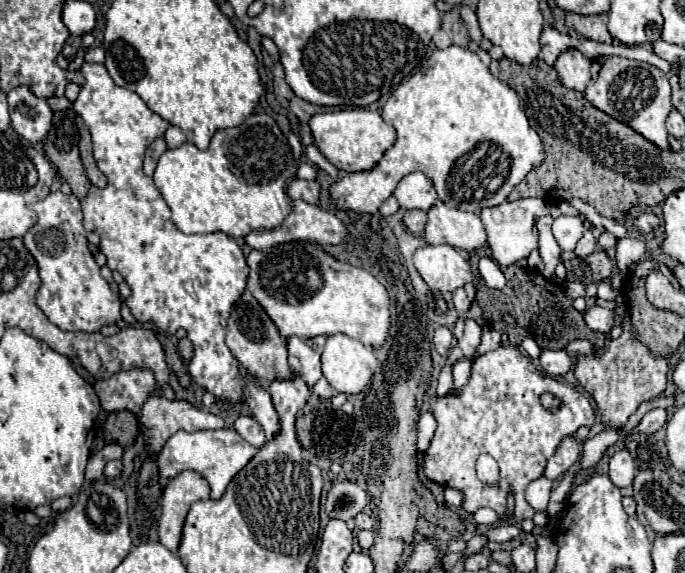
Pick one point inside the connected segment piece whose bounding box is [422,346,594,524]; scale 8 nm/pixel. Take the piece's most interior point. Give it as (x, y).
(498, 412)

